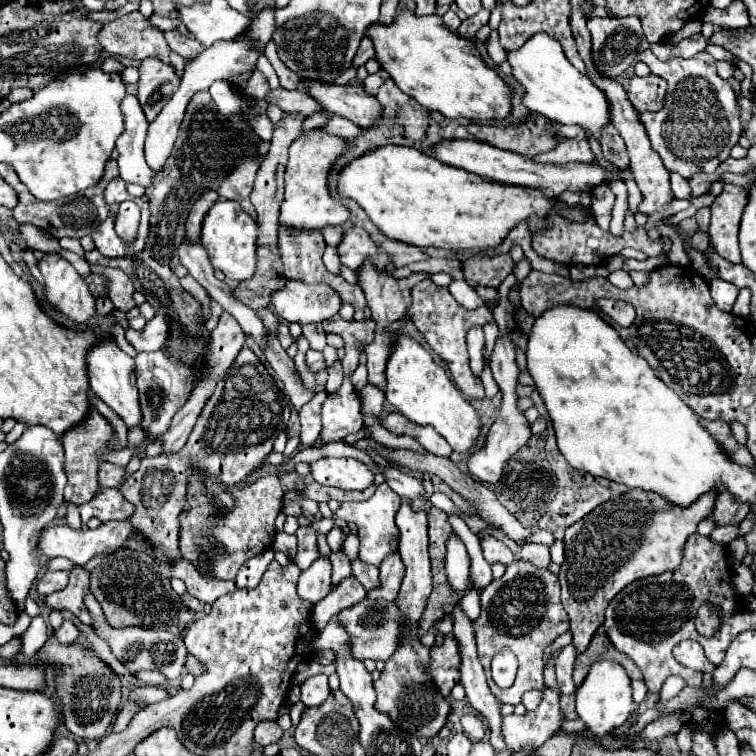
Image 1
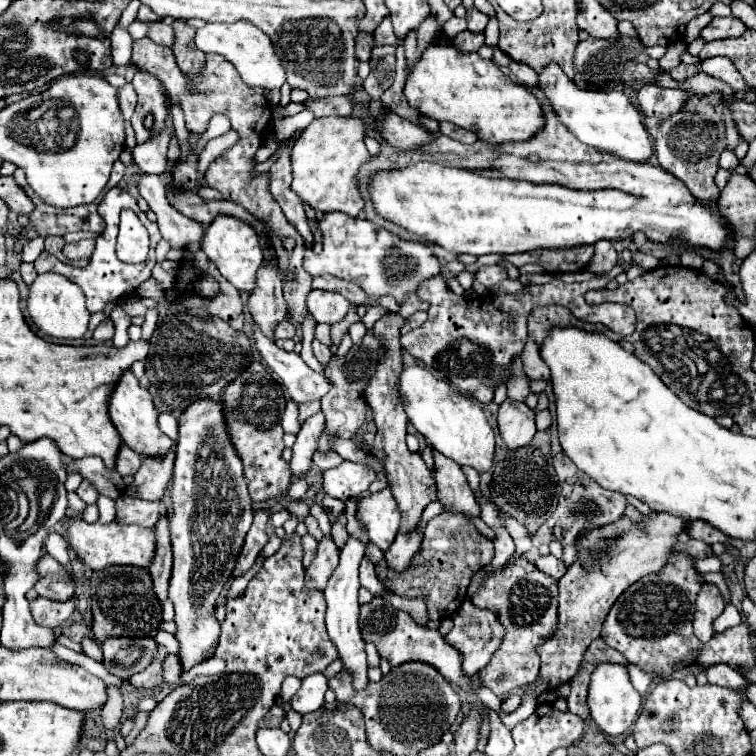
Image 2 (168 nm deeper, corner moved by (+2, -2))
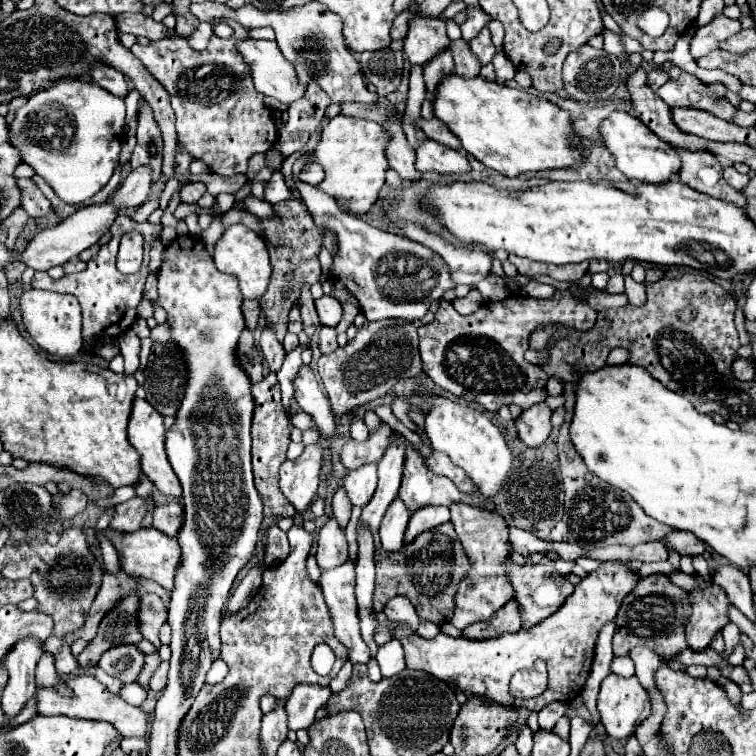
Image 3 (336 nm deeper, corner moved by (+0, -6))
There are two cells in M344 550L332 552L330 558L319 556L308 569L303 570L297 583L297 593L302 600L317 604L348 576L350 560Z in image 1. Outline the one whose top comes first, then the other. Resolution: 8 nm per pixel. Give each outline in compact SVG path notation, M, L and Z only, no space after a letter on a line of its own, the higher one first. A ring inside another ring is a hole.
M340 549L330 554L330 560L333 566L333 587L337 587L339 585L339 582L342 582L342 580L348 578L348 576L351 576L350 560L344 553L344 550Z
M319 556L308 569L303 570L297 583L297 593L302 600L317 604L333 590L333 566L330 558Z

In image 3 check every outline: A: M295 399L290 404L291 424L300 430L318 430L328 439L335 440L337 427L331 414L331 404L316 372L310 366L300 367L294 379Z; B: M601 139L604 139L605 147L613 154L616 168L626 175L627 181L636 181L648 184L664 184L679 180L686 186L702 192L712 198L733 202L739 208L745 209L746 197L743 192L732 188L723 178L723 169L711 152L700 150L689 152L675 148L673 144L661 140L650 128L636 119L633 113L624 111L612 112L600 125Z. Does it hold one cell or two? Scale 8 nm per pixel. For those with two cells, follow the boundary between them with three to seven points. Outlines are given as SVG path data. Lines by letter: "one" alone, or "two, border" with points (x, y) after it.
A: two, border (295, 398), (295, 402), (312, 418), (312, 422), (318, 429)
B: two, border (675, 148), (680, 160), (676, 179)

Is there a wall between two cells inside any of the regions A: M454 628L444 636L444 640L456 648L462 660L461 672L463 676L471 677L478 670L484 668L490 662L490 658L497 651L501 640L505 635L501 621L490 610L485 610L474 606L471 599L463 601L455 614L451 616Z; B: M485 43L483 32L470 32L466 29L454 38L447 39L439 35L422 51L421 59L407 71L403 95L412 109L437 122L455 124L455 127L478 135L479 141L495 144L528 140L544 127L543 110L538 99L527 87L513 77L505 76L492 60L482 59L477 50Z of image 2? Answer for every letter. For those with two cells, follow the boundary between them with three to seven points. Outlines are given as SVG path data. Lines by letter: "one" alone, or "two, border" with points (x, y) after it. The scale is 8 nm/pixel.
A: one
B: two, border (449, 39), (448, 42), (452, 46), (456, 46), (465, 52), (476, 52)

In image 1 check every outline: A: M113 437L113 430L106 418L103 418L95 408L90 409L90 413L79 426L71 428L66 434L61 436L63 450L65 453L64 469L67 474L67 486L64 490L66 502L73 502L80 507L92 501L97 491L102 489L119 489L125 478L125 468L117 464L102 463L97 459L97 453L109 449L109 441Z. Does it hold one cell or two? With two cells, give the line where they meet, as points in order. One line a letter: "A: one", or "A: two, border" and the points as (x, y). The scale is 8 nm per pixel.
A: two, border (101, 462), (97, 468), (99, 490)

